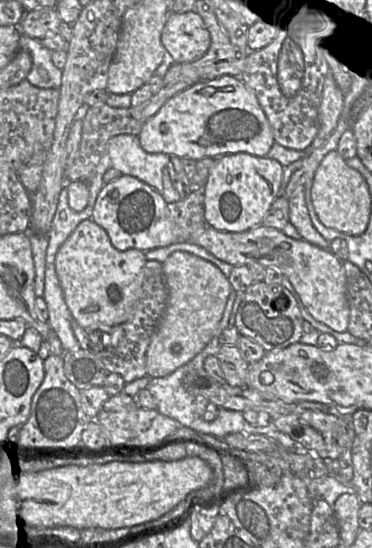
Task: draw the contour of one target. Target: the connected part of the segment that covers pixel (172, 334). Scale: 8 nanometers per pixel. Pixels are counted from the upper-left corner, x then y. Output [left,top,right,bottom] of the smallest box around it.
[146,251,233,378]

